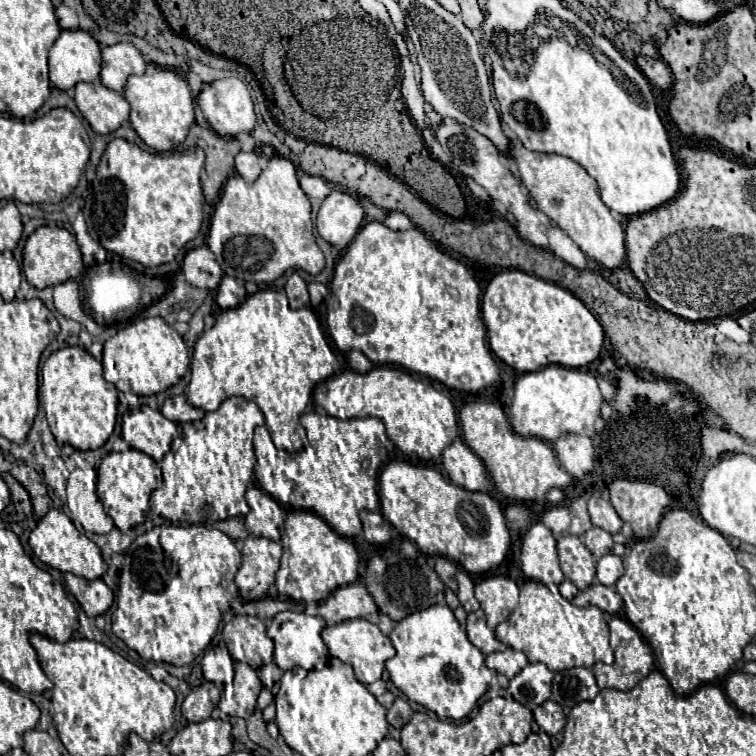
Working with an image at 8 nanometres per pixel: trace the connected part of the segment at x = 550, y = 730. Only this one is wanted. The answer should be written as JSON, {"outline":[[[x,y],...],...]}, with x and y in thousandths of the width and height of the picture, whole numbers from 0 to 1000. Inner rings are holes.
{"outline":[[[722,927],[722,930],[712,933],[712,935],[706,938],[706,951],[709,951],[709,956],[714,959],[714,964],[717,964],[720,970],[725,970],[728,975],[735,972],[735,970],[741,970],[741,967],[746,964],[746,959],[749,959],[746,940],[743,940],[743,935],[741,935],[738,930],[733,930],[733,927]]]}

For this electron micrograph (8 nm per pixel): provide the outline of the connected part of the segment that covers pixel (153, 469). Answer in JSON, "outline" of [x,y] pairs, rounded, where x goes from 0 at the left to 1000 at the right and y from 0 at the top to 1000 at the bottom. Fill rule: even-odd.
{"outline":[[[169,594],[161,599],[146,599],[132,610],[127,652],[138,668],[138,676],[148,684],[151,694],[159,702],[169,702],[177,694],[190,692],[190,681],[198,671],[198,652],[214,642],[206,628],[209,622],[209,612],[201,604],[180,594]]]}

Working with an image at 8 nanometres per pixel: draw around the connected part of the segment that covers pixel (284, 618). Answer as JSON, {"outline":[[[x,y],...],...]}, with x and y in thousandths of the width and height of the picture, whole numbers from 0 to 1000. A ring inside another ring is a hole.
{"outline":[[[373,808],[354,824],[354,843],[362,848],[362,874],[373,888],[386,882],[410,885],[429,885],[434,877],[434,858],[423,843],[429,832],[426,816],[413,816],[405,811],[392,808]]]}

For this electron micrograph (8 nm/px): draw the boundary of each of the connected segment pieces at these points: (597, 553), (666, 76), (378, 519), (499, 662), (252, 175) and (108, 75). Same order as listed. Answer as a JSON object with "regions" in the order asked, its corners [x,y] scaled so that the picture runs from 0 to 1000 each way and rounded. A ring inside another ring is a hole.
{"regions":[[[[783,697],[780,702],[775,702],[772,710],[770,710],[770,716],[772,716],[772,721],[783,729],[786,737],[796,737],[796,734],[807,731],[810,724],[812,724],[810,708],[807,708],[804,702],[794,700],[794,697]]],[[[844,73],[844,75],[841,75],[841,83],[844,83],[844,89],[849,91],[849,97],[857,102],[857,107],[865,110],[870,118],[884,120],[884,118],[889,115],[889,97],[886,97],[886,91],[884,91],[881,83],[857,78],[857,75],[852,75],[852,73]]],[[[500,676],[476,679],[481,694],[481,713],[489,721],[511,721],[516,716],[516,692]]],[[[669,858],[669,861],[659,861],[659,864],[648,864],[643,866],[643,880],[664,893],[669,893],[672,898],[677,898],[680,893],[685,893],[693,882],[696,882],[698,872],[690,861],[683,858]]],[[[336,200],[315,202],[315,208],[312,208],[312,226],[325,242],[336,242],[339,234],[344,231],[344,208]]],[[[153,57],[135,65],[132,110],[153,123],[164,120],[172,99],[188,99],[193,83],[175,57]]]]}

